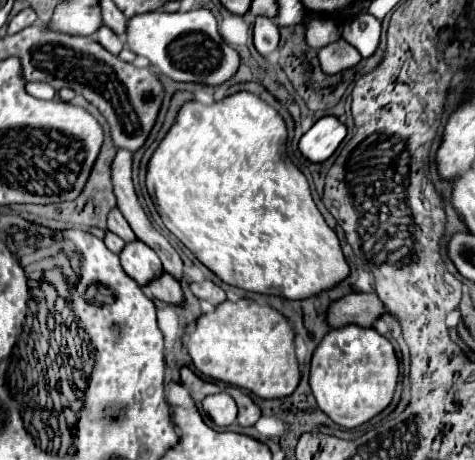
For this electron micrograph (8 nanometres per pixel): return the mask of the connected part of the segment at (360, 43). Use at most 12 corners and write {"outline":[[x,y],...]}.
{"outline":[[361,13],[343,25],[343,39],[369,57],[381,21]]}

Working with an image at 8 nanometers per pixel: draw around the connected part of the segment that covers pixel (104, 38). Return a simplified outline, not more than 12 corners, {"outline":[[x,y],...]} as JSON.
{"outline":[[109,27],[93,35],[109,53],[117,55],[123,41]]}

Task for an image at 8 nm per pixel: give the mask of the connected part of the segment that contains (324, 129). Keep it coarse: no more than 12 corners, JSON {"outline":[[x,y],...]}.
{"outline":[[321,117],[299,141],[315,163],[327,161],[347,135],[337,117]]}

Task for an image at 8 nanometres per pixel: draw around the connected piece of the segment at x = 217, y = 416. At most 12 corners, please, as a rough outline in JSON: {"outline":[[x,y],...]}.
{"outline":[[229,393],[207,395],[203,411],[217,427],[229,427],[237,405]]}

